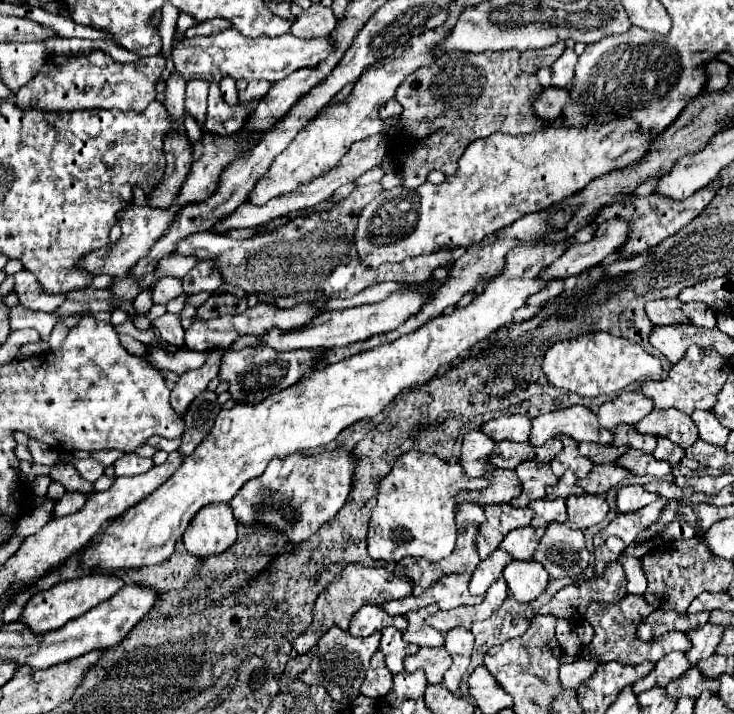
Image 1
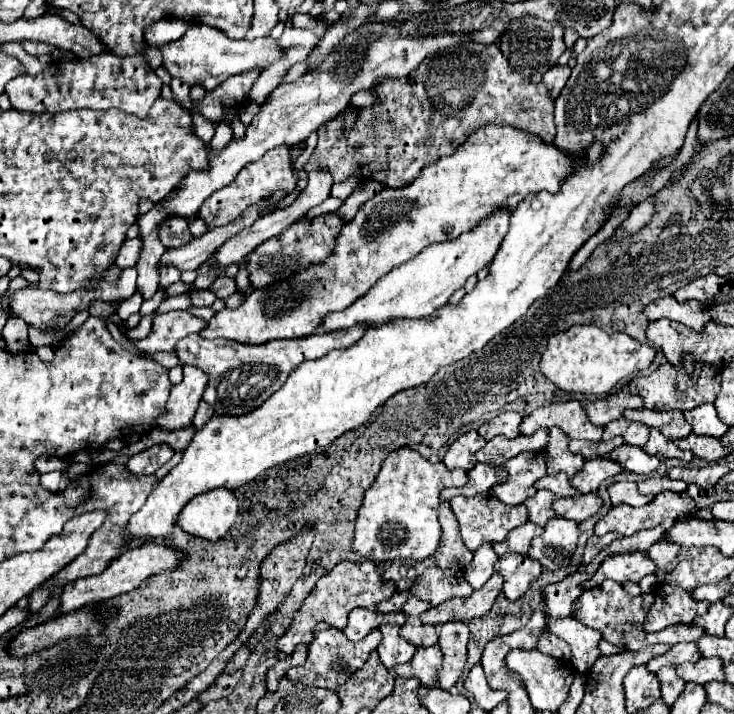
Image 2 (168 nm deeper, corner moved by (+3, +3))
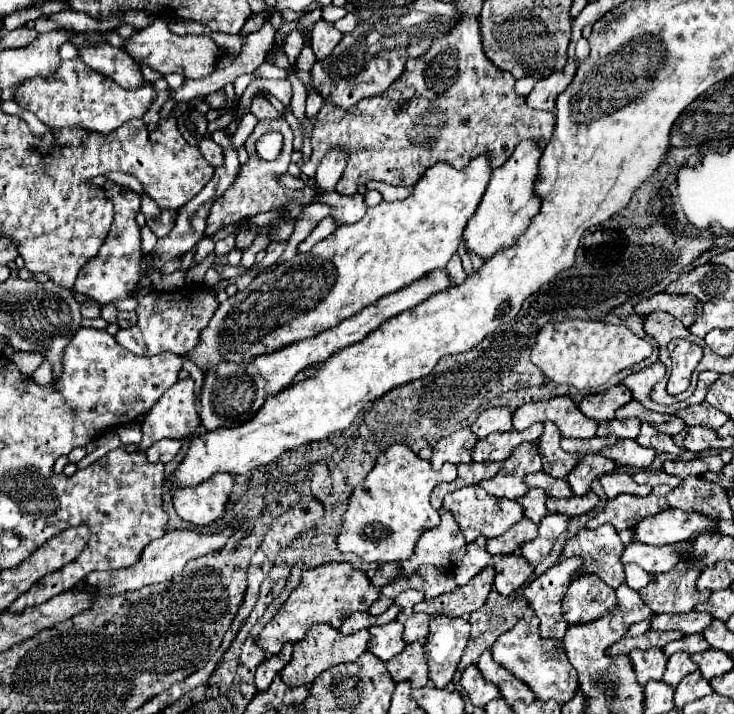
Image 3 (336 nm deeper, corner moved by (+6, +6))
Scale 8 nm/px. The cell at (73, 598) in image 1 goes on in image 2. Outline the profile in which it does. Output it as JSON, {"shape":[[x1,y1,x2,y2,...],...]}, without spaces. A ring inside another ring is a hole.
{"shape":[[145,544,141,548,135,550,127,550,125,554,121,554,119,558,115,558,105,572,95,574,95,576,87,576,75,582,69,582,63,586,63,594,61,594,61,602,59,602,59,610,61,614,69,614,73,610,79,610,87,604,103,604,105,600,111,600,123,592,131,592,133,588,137,588,145,578,155,576,159,572,165,570,173,570,177,568,177,564,181,562,181,554,175,552,169,546,159,546,159,544]]}

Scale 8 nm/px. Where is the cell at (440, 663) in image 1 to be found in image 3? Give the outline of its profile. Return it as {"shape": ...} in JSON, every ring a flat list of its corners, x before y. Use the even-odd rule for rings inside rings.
{"shape":[[410,643,404,651,386,663,396,683,410,681,412,687,424,687,428,683,428,665,424,659,422,643]]}

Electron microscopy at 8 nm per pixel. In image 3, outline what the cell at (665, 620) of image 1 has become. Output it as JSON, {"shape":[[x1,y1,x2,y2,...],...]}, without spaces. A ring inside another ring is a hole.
{"shape":[[698,559,680,561,668,573,650,575,650,583,640,589,642,601,654,613,688,613,698,603,708,601,710,593,696,589,696,579,702,573]]}

